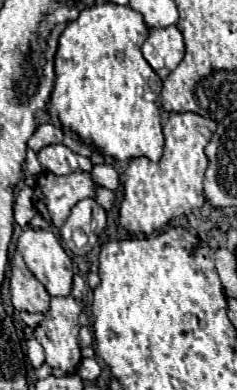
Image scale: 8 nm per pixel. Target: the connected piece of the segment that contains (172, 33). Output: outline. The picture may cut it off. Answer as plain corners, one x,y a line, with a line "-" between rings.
175,25
163,29
151,29
149,39
143,43
141,51
147,63
153,67
153,71
161,79
167,79
169,73
175,71
175,67
181,63
185,55
183,35

